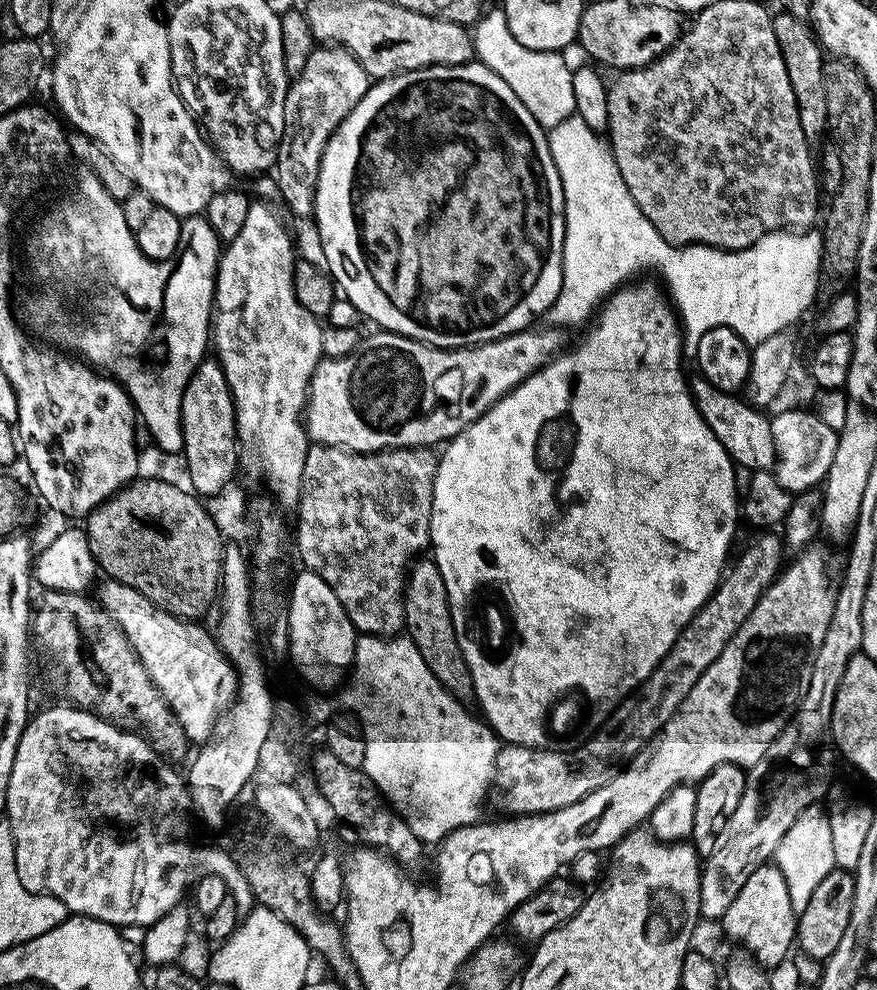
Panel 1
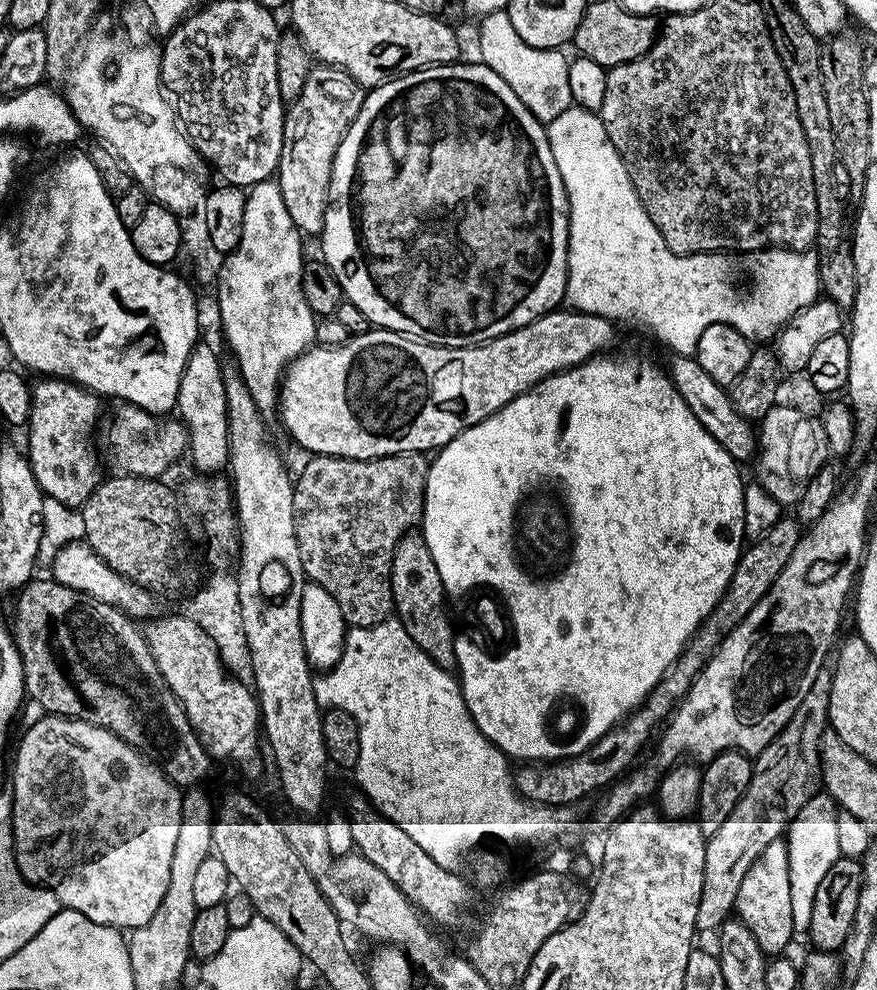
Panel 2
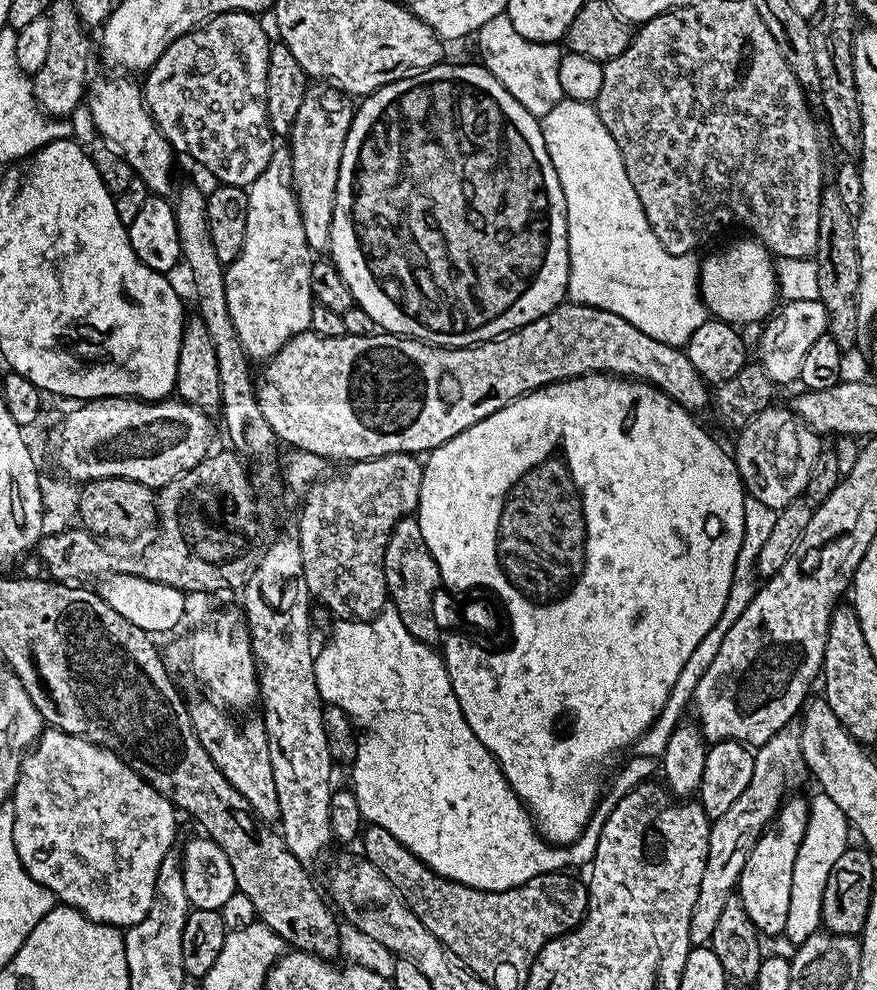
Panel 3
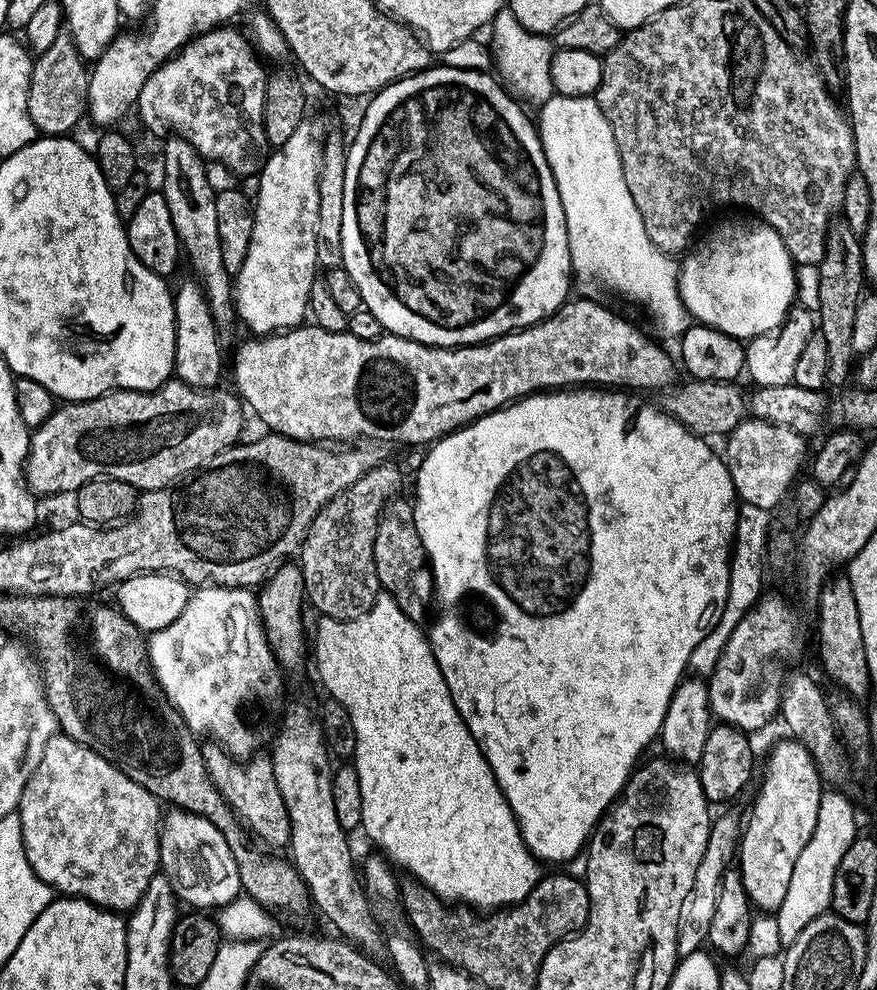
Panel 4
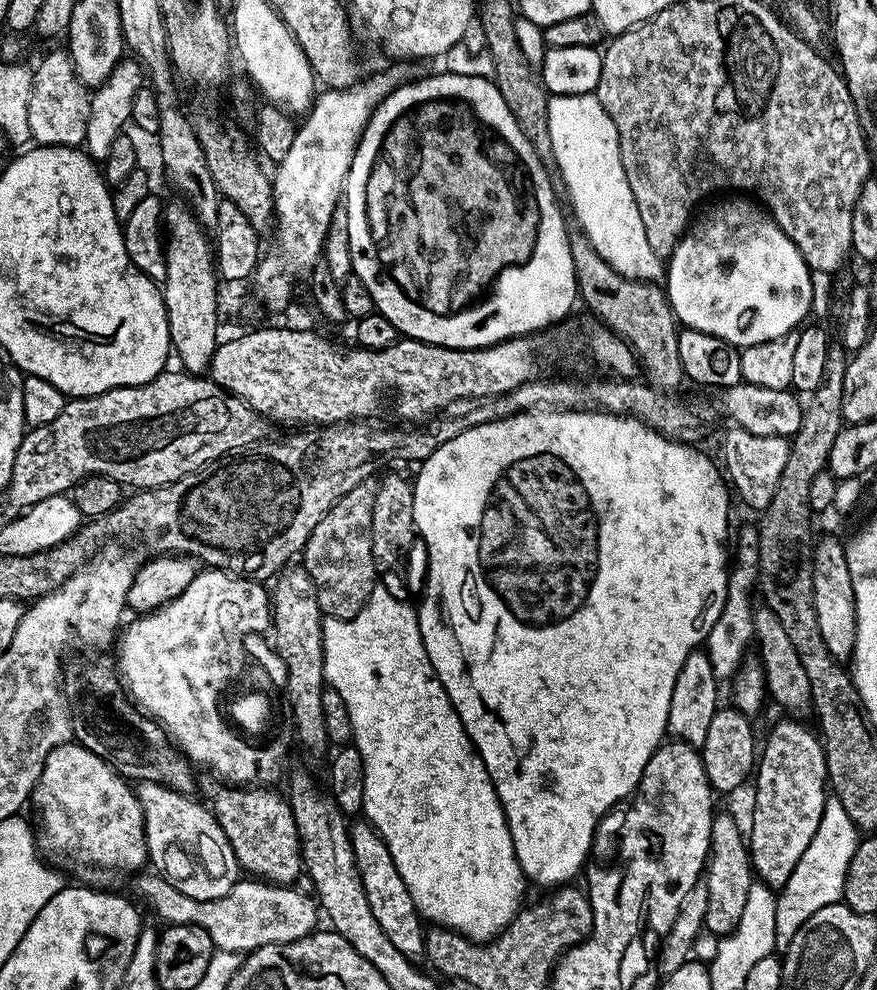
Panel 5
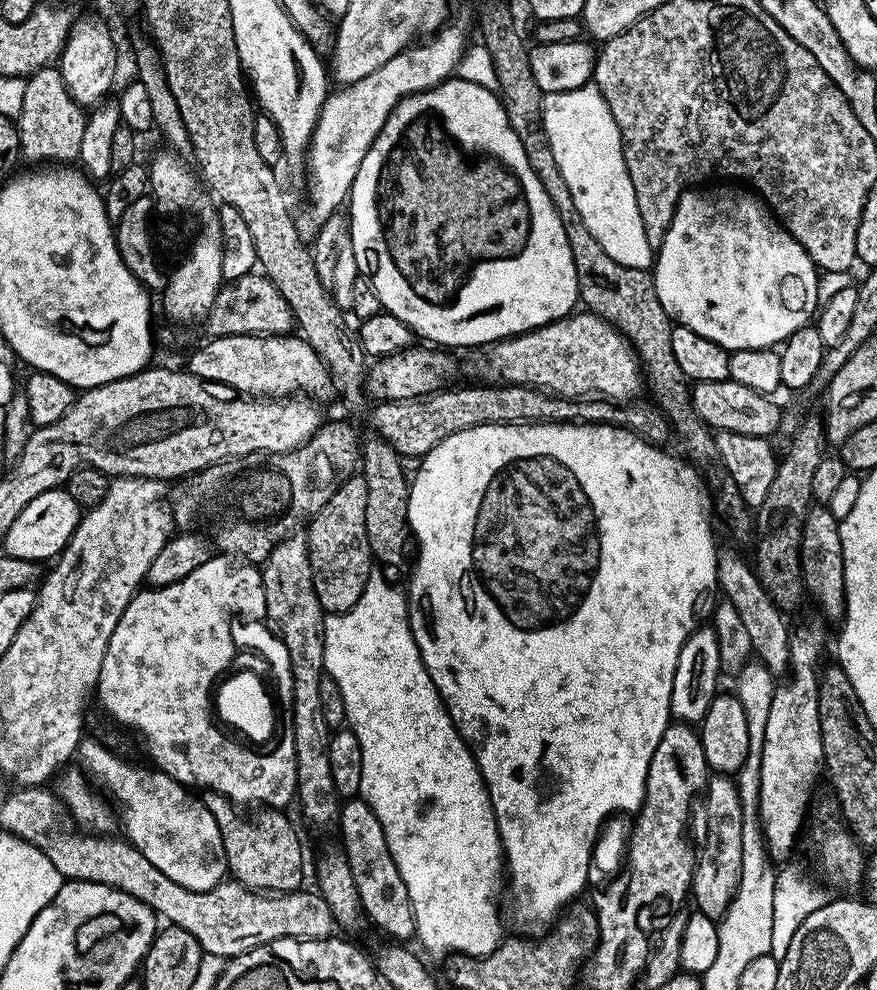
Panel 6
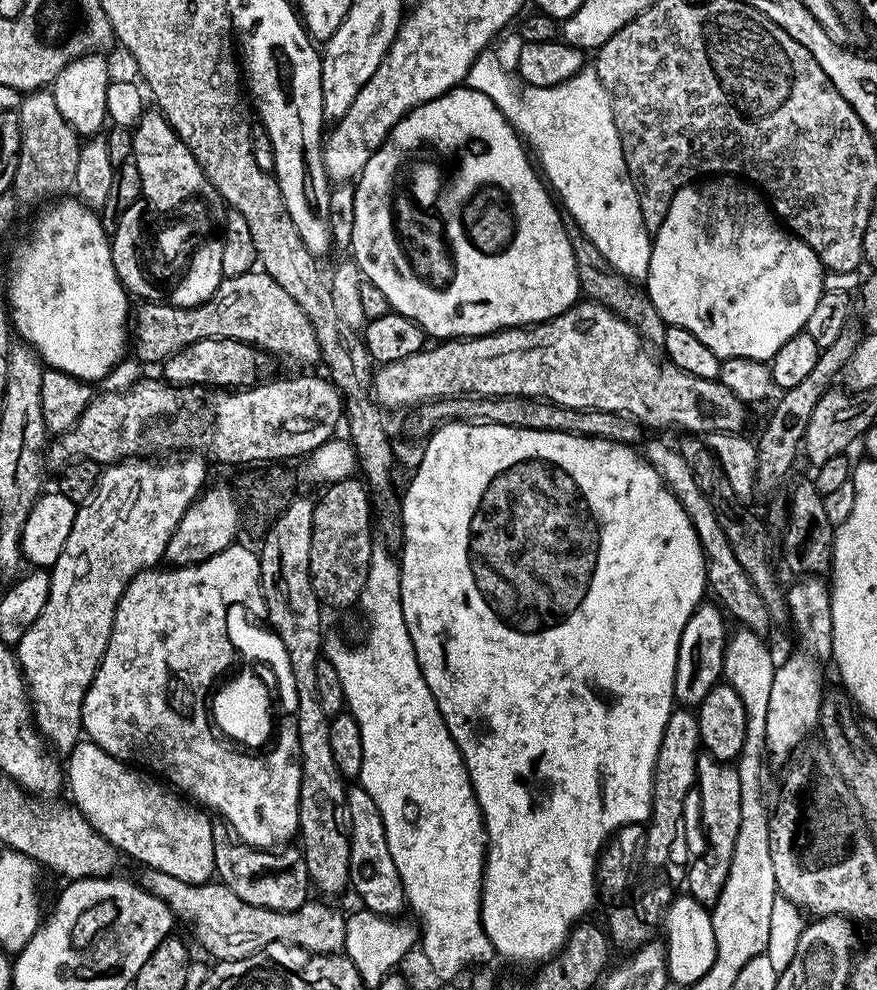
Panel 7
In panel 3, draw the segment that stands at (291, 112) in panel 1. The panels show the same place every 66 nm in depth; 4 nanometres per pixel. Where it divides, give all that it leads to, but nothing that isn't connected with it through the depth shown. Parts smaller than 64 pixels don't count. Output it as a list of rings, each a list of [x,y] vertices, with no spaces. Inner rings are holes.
[[[316,82],[309,87],[290,133],[291,185],[302,214],[302,230],[306,230],[306,242],[316,254],[327,253],[332,247],[332,223],[342,150],[346,146],[353,115],[353,101],[345,93],[327,82]]]

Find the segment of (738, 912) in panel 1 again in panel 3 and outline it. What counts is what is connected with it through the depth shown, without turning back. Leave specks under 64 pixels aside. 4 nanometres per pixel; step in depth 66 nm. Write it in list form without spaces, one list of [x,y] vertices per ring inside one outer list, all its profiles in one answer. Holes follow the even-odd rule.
[[[800,794],[789,795],[788,799],[776,811],[767,828],[748,852],[746,866],[738,885],[738,902],[746,910],[750,922],[754,922],[756,931],[765,937],[775,938],[783,933],[786,918],[790,914],[790,892],[794,878],[795,858],[806,834],[809,801]]]

